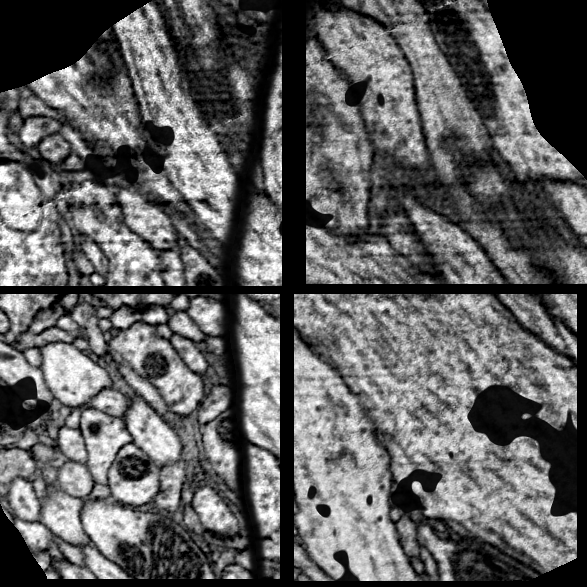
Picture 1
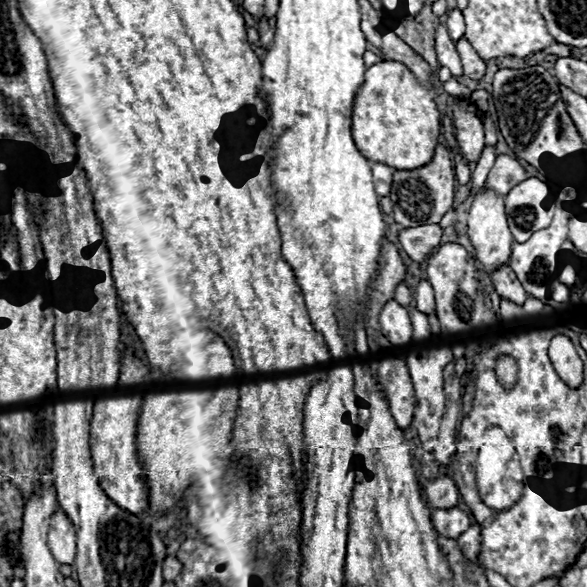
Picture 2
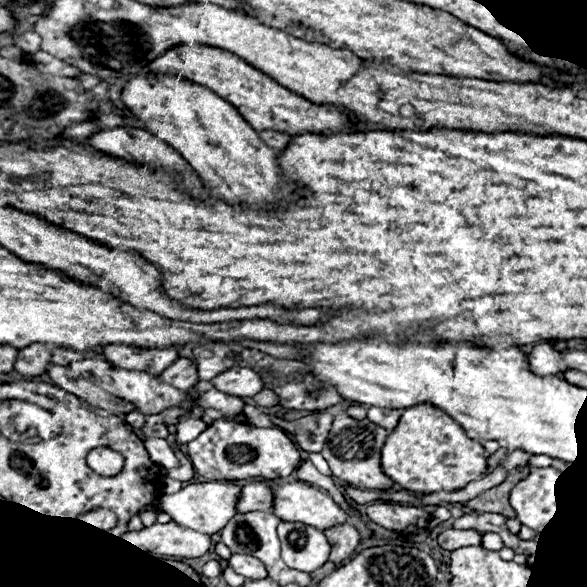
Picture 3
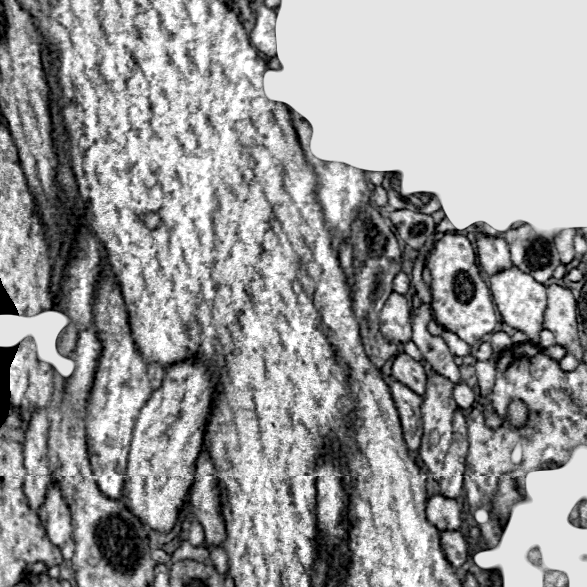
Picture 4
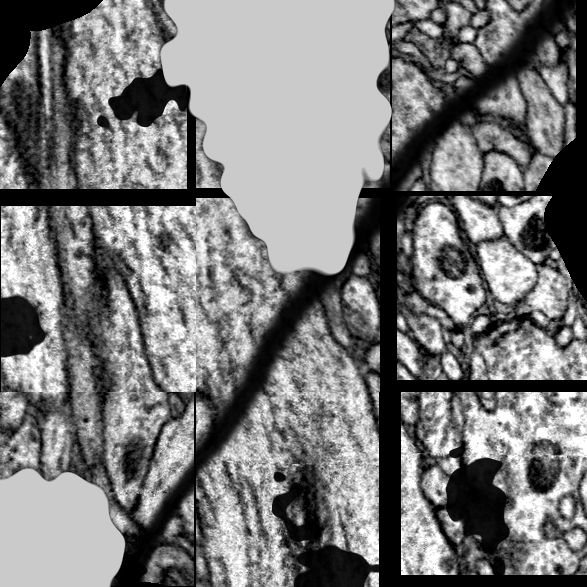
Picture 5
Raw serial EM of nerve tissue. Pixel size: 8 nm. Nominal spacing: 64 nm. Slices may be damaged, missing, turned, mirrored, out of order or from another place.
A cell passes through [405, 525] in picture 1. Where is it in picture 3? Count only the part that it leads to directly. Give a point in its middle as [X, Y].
[586, 381]

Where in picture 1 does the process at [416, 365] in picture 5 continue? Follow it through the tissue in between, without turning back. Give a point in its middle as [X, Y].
[171, 267]

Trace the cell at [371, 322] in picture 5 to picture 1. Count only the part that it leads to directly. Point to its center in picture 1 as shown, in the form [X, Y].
[212, 317]

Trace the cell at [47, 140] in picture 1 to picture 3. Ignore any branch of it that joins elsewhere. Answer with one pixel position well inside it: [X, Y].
[33, 359]

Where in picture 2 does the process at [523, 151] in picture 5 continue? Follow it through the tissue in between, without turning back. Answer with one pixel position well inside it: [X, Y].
[507, 173]

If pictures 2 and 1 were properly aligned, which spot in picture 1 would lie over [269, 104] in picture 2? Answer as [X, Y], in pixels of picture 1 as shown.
[368, 447]

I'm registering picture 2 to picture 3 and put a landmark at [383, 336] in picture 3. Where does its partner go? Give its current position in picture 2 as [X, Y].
[304, 207]

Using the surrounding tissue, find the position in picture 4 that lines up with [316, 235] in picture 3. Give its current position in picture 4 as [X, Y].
[231, 293]

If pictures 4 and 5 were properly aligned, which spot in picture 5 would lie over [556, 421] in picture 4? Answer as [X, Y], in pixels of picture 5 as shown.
[553, 398]

